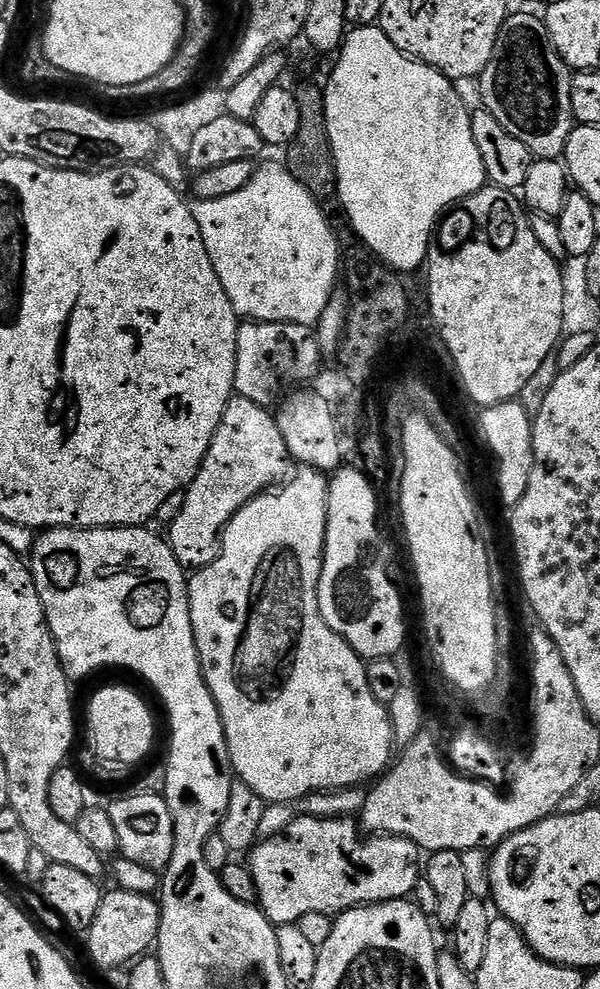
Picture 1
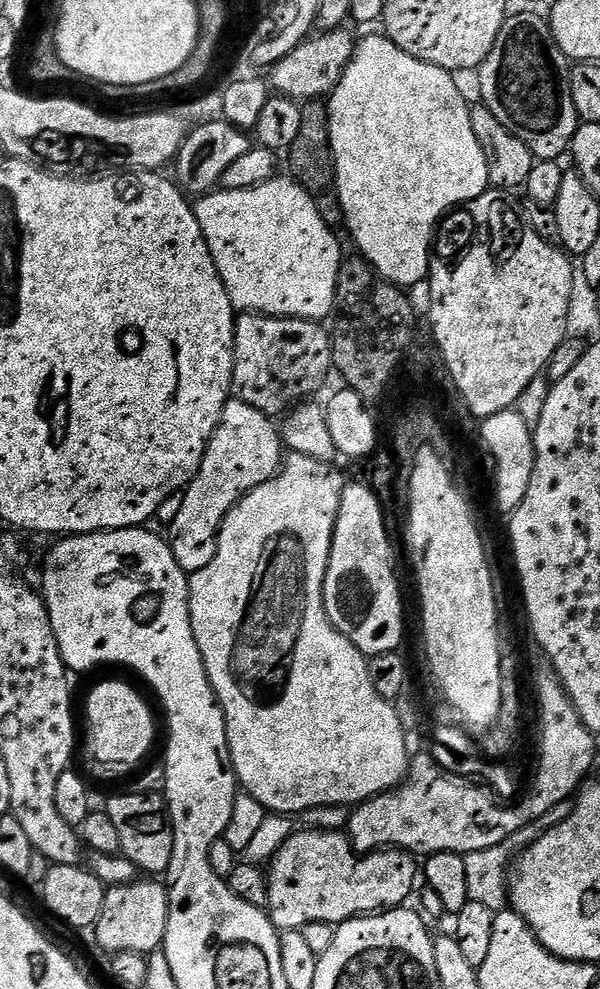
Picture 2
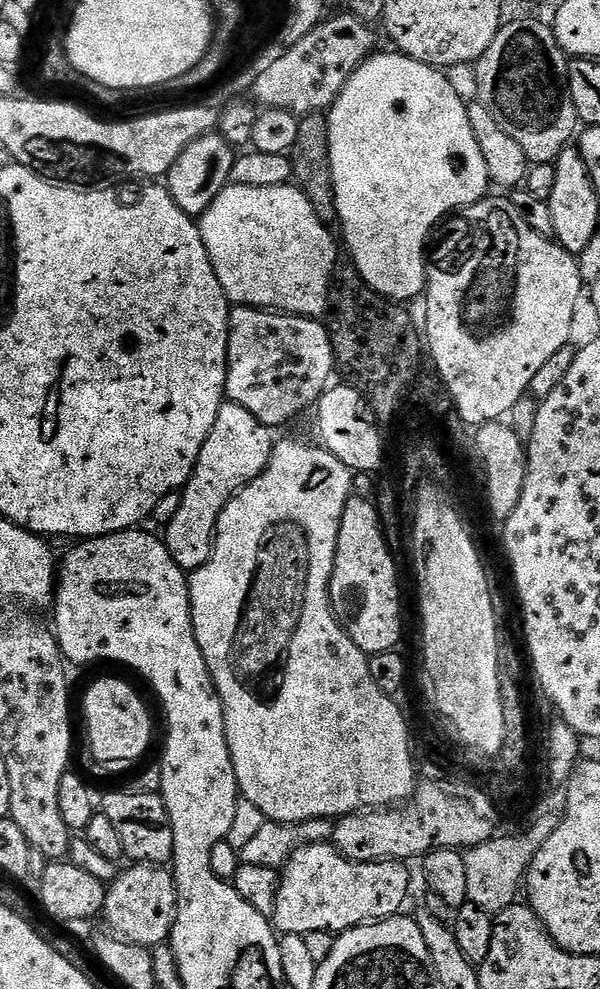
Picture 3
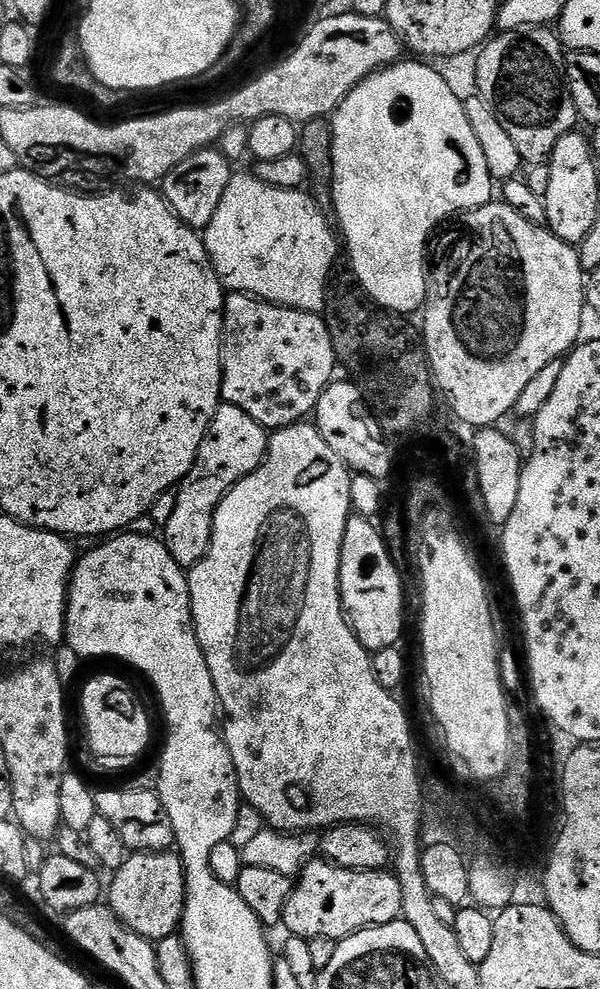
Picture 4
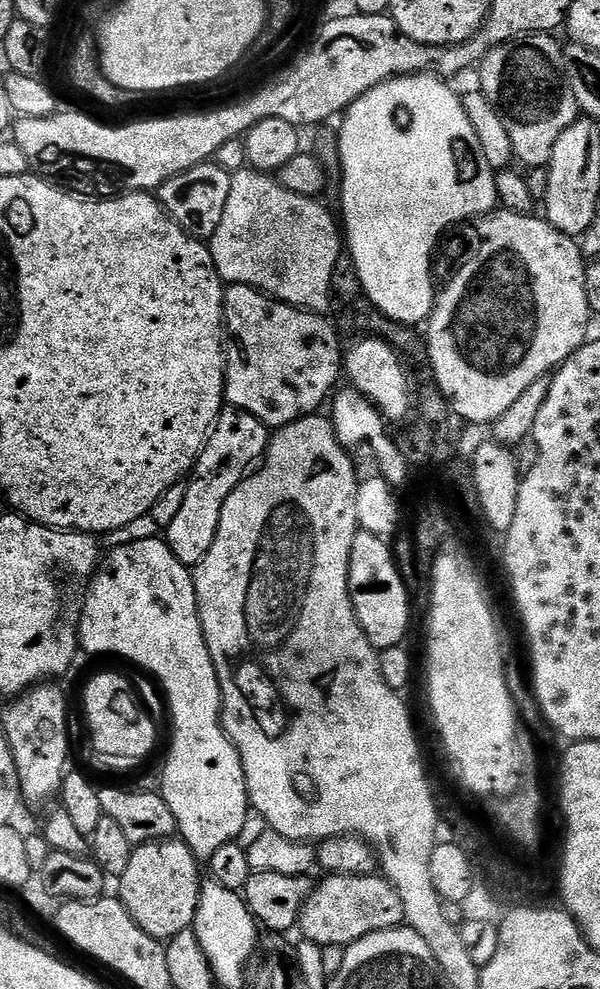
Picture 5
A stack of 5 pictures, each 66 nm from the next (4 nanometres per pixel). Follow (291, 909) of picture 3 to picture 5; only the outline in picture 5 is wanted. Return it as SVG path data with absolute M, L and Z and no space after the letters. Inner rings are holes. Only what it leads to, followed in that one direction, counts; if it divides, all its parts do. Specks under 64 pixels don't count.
M383 875L370 876L334 876L323 877L325 880L315 885L312 892L301 906L298 919L299 935L324 948L335 944L347 946L366 934L381 932L387 928L398 928L405 923L402 898L394 890L389 880Z

